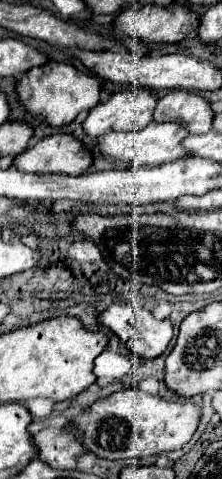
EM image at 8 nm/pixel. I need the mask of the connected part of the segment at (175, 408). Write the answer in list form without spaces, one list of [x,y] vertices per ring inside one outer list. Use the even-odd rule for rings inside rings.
[[[122,389],[106,399],[98,399],[72,421],[82,429],[84,447],[106,459],[150,457],[182,449],[198,429],[202,407],[194,401],[170,401],[140,389]]]

